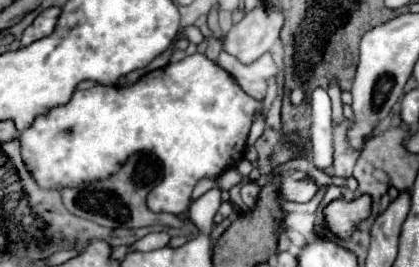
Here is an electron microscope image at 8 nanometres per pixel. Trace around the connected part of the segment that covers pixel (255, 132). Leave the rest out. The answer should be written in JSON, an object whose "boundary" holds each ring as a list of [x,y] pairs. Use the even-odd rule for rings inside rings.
{"boundary":[[[261,113],[261,115],[257,115],[255,121],[253,121],[253,127],[251,127],[251,133],[249,133],[247,143],[253,145],[253,143],[263,135],[263,129],[265,129],[265,117],[263,117],[263,113]]]}

